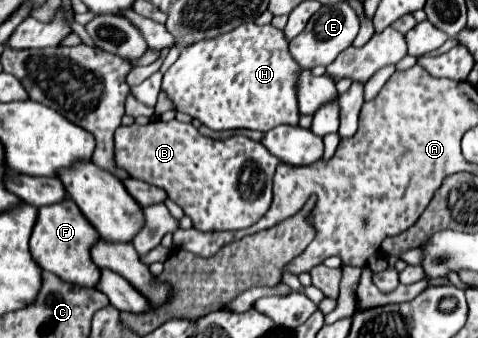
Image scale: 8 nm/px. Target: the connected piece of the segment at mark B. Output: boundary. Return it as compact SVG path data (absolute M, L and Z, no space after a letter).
M151 120L147 126L119 126L115 132L115 162L129 176L165 190L167 196L183 210L183 214L193 220L193 228L201 232L241 230L255 224L269 210L273 174L279 164L279 160L259 142L245 136L211 140L201 136L193 124L183 124L179 120Z

